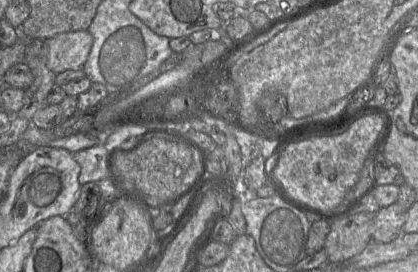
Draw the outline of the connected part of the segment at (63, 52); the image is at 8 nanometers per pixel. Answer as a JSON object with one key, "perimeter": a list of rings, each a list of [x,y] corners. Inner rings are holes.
{"perimeter":[[[86,30],[58,34],[45,40],[47,66],[56,74],[66,70],[83,69],[89,56],[93,36]]]}

